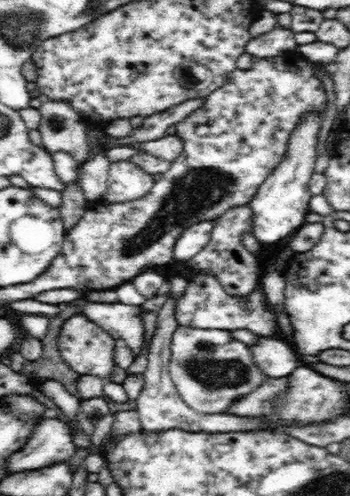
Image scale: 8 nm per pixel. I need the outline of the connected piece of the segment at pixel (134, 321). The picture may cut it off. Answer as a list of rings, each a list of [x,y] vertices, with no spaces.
[[[88,302],[82,306],[82,315],[103,328],[112,338],[128,346],[136,357],[144,346],[144,325],[141,306],[122,303]]]

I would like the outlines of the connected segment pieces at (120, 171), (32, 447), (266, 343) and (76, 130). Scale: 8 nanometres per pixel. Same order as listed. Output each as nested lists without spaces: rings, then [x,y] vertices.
[[[129,159],[114,162],[108,172],[107,191],[103,202],[122,203],[146,196],[155,184],[152,174]]]
[[[48,417],[36,424],[20,449],[4,458],[3,472],[35,471],[54,463],[66,463],[74,454],[72,431],[64,421]]]
[[[258,338],[256,344],[249,346],[249,349],[252,353],[252,363],[260,369],[263,376],[282,378],[300,366],[298,354],[288,344],[284,344],[280,340],[260,340]]]
[[[48,101],[39,106],[42,120],[40,131],[44,148],[54,152],[69,152],[76,165],[83,165],[95,154],[86,135],[87,126],[72,106],[66,102]]]

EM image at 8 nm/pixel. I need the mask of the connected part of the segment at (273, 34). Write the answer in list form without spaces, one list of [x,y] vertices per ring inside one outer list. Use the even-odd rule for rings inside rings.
[[[276,25],[270,32],[260,34],[256,38],[250,38],[244,52],[257,56],[257,58],[268,58],[289,54],[296,49],[297,42],[290,29]]]

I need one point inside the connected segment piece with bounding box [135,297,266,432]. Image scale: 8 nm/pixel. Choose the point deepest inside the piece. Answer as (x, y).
(159, 406)

